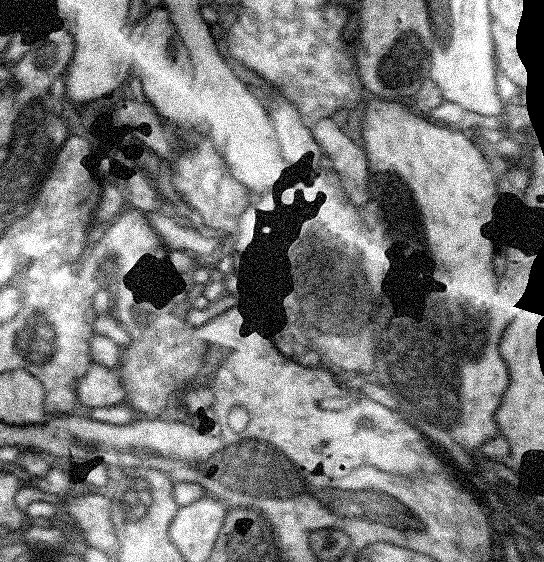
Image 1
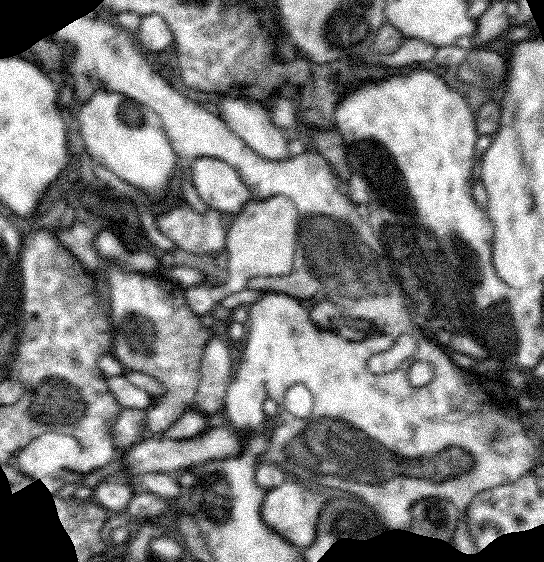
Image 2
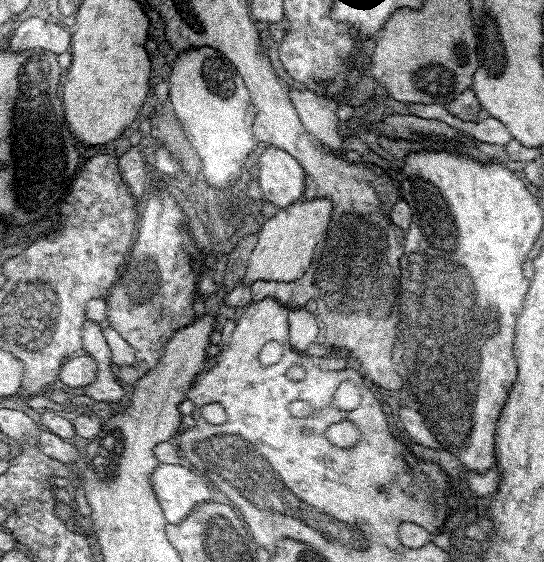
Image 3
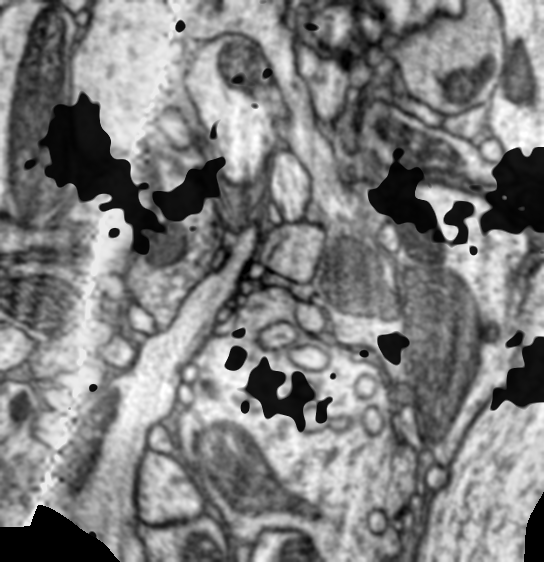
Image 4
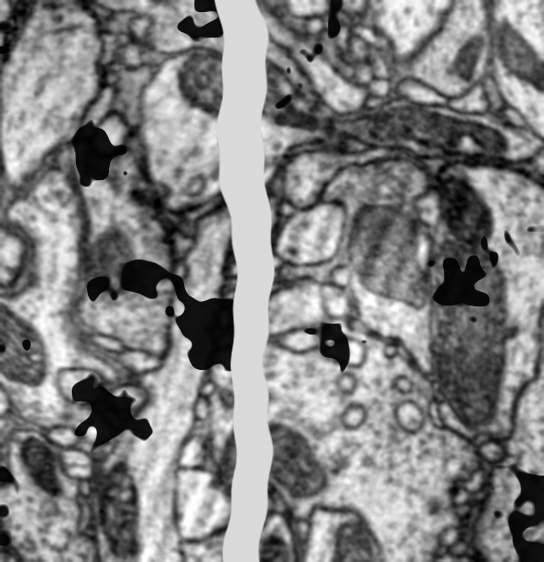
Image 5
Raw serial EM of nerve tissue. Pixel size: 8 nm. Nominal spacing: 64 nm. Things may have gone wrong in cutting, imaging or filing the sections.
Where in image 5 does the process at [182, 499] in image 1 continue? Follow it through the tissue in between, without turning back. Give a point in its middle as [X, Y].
[195, 453]

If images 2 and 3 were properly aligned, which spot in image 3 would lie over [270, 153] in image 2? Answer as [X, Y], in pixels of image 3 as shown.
[331, 154]

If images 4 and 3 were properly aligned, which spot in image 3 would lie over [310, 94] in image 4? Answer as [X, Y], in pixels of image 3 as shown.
[294, 111]

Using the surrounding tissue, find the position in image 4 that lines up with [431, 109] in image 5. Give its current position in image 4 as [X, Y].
[409, 120]

